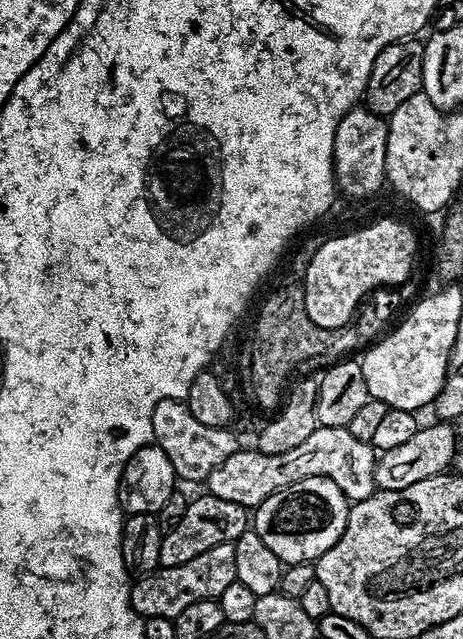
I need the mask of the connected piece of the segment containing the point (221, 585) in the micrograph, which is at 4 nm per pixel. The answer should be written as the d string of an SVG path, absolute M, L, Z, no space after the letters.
M234 543L214 545L214 549L206 549L206 553L198 553L198 557L186 561L186 565L173 567L157 567L139 576L140 580L132 583L132 609L135 614L149 619L150 617L166 617L173 620L182 613L182 609L194 605L194 601L219 599L230 584L236 582L234 569Z

